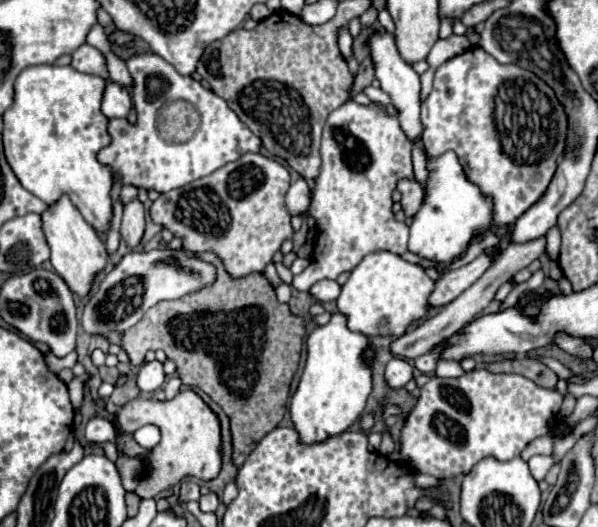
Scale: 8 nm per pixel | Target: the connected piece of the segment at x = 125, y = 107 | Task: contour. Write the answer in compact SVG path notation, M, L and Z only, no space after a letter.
M108 81L106 89L104 89L104 97L102 97L102 113L108 119L114 117L126 117L128 111L132 107L132 99L130 99L130 91L118 83Z

